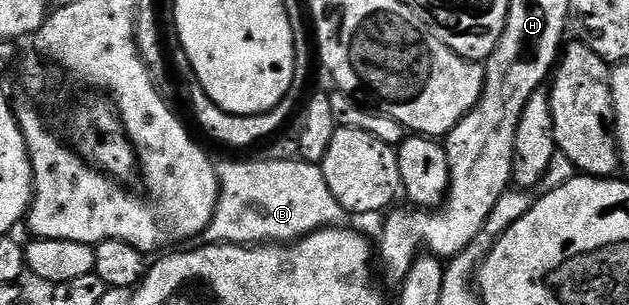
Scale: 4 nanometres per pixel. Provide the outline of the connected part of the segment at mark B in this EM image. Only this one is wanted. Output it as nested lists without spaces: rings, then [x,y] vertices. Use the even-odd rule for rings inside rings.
[[[270,158],[267,160],[267,162],[226,162],[223,164],[223,166],[219,165],[217,167],[218,171],[218,203],[216,204],[216,212],[212,216],[212,220],[208,224],[208,228],[206,229],[206,233],[204,235],[205,241],[210,244],[225,244],[227,246],[257,246],[259,244],[289,244],[292,242],[297,242],[298,239],[306,237],[307,234],[315,234],[318,230],[325,230],[327,228],[338,228],[343,225],[342,222],[344,220],[347,221],[348,215],[346,213],[346,209],[344,209],[341,204],[336,200],[336,196],[332,196],[332,192],[330,189],[328,189],[328,180],[324,180],[324,172],[322,171],[321,165],[315,164],[313,162],[303,162],[301,160],[293,160],[294,162],[289,162],[288,159],[282,158]]]

